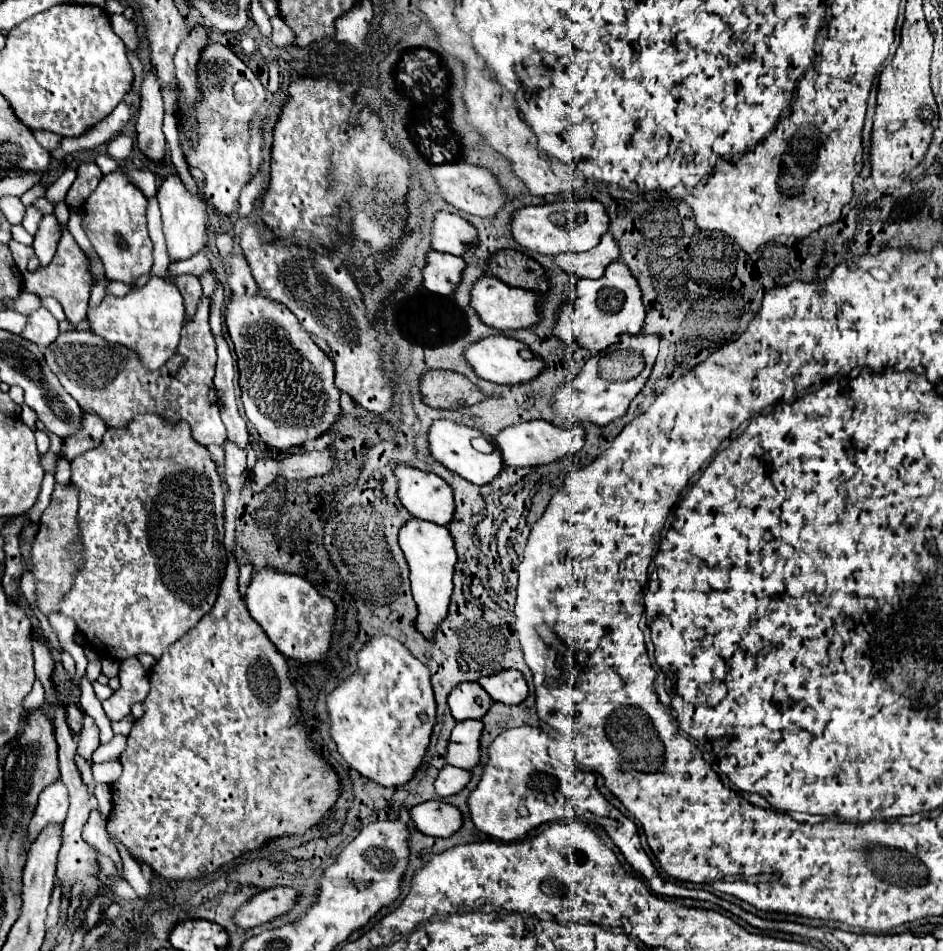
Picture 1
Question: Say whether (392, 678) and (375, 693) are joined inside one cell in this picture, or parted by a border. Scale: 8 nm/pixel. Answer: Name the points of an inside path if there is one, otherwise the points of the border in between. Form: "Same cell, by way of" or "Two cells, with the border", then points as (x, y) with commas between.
Same cell, by way of (378, 680)

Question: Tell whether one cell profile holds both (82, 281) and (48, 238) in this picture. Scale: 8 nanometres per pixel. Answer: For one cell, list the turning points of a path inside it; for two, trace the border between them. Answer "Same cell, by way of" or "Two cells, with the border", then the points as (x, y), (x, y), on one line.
Two cells, with the border (39, 267), (48, 265), (52, 261), (52, 258), (54, 258), (54, 256), (56, 255), (56, 250), (62, 237), (62, 228)

